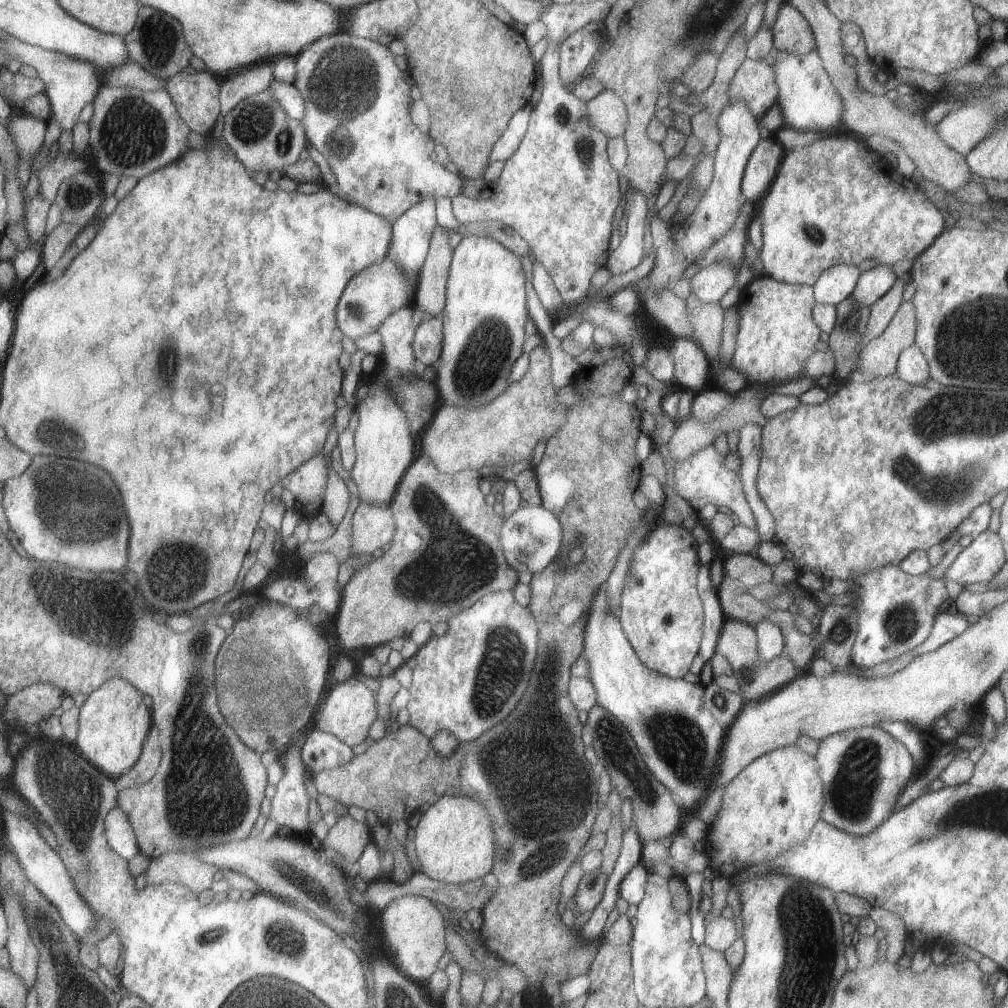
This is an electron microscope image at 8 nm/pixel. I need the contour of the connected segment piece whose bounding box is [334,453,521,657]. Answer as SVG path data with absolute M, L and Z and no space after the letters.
M425 453L410 468L393 504L398 532L391 549L366 566L356 568L344 588L340 614L334 619L339 638L353 657L358 650L374 649L392 642L395 637L411 638L422 622L448 622L486 595L502 590L514 591L518 586L521 572L510 564L502 542L505 518L486 500L486 494L480 488L482 478L482 474L474 469L455 475L442 472L434 458Z

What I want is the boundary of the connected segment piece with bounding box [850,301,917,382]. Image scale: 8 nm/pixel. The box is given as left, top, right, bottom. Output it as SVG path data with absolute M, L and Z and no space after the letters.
M903 301L886 330L860 348L862 350L860 352L860 362L858 362L856 370L852 372L850 381L868 382L876 377L887 377L897 374L900 354L915 343L916 331L917 317L914 303L913 301Z

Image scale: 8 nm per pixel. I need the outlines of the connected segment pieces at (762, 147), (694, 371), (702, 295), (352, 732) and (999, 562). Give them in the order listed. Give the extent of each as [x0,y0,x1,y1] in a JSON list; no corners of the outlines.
[[741,136,784,203],[670,337,711,394],[690,260,738,302],[316,677,381,747],[942,530,1006,587]]

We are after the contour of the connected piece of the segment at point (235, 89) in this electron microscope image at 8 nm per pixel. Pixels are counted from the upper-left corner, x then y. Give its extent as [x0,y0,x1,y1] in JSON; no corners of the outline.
[222,61,276,117]

